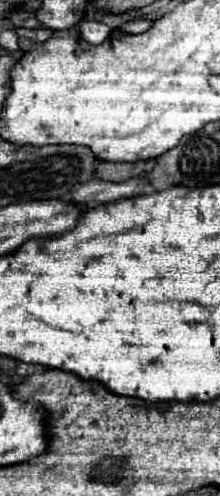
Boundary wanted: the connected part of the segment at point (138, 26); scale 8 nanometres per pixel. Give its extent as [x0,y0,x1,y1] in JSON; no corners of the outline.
[122,18,154,34]

